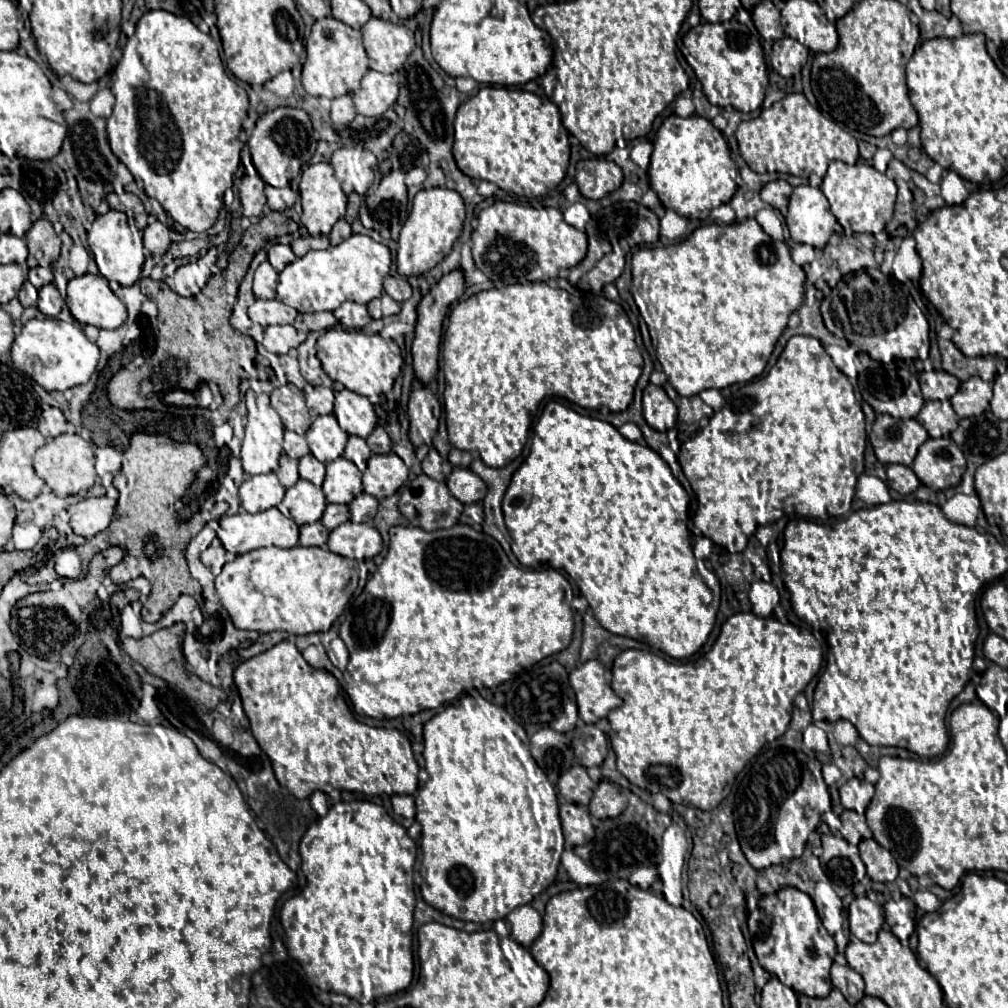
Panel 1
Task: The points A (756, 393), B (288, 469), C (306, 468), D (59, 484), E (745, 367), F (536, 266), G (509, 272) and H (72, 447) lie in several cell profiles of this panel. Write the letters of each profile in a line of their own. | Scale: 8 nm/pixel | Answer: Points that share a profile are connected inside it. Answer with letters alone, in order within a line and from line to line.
A
B
C
D H
E
F G

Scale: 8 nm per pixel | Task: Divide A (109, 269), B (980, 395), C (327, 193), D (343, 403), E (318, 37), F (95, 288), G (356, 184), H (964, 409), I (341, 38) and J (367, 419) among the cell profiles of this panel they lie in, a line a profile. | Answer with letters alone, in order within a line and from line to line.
A
B H
C
D J
E I
F
G

